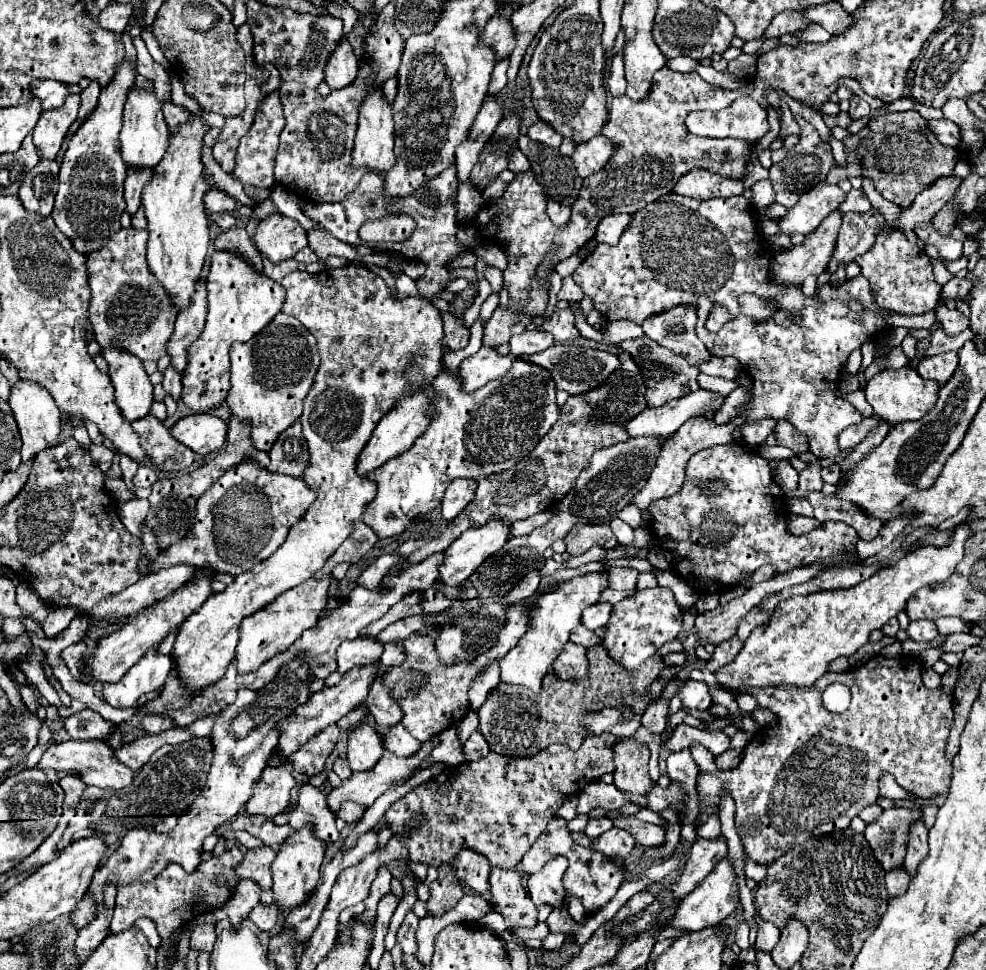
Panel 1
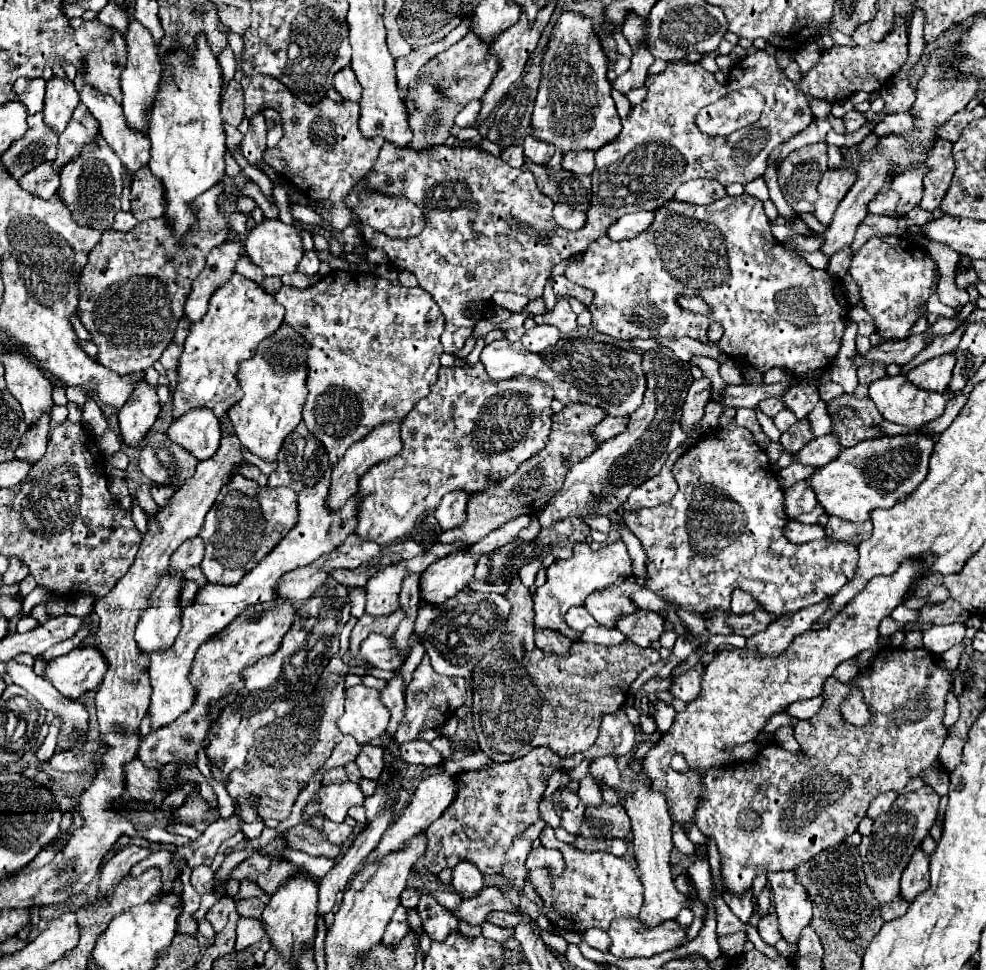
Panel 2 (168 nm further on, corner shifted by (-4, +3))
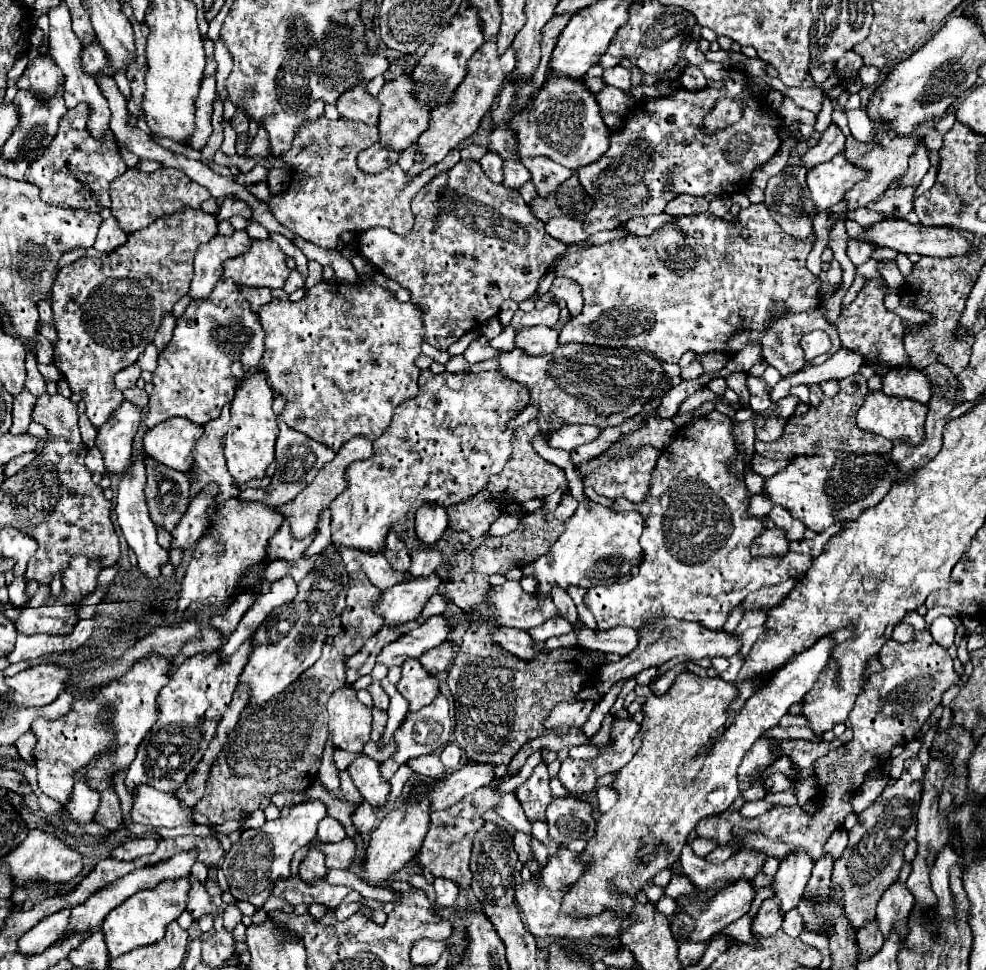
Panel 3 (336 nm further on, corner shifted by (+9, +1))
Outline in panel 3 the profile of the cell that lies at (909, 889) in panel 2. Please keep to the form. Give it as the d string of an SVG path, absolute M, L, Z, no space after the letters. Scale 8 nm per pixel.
M894 882L882 894L882 900L878 902L878 910L876 910L876 920L878 920L884 936L890 934L892 930L900 932L902 938L908 934L906 916L912 912L914 902L916 900L914 900L912 892L908 892L906 884L900 884L900 882Z

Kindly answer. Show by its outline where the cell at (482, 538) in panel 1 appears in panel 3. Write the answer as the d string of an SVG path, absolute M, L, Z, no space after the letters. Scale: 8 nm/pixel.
M438 574L414 576L406 582L400 582L378 600L378 614L384 616L384 624L404 624L420 616L422 608L432 594L438 592L442 578Z

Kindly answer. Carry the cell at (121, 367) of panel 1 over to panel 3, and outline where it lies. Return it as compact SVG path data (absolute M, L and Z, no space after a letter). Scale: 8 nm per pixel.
M124 400L114 416L98 428L96 446L104 456L108 472L122 472L132 456L132 440L142 422L140 406Z

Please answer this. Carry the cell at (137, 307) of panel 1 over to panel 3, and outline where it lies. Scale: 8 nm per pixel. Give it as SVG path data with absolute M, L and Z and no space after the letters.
M180 208L174 214L166 214L154 220L144 230L128 234L126 244L116 248L110 256L80 258L70 266L64 266L62 272L58 274L58 284L54 284L52 292L52 312L60 340L54 346L52 362L64 374L66 382L70 384L70 390L82 396L86 404L86 416L90 418L94 428L100 428L118 408L118 404L124 400L122 392L114 388L116 372L138 360L144 348L154 340L154 334L160 328L162 318L170 314L172 306L188 294L194 276L192 272L194 252L202 242L212 240L216 234L218 234L218 222L214 214L208 214L202 208Z

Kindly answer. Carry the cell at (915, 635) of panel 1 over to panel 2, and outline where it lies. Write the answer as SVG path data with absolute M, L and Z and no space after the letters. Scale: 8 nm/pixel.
M953 622L945 626L931 626L927 632L923 632L923 646L933 654L943 654L951 646L963 642L965 638L965 624Z

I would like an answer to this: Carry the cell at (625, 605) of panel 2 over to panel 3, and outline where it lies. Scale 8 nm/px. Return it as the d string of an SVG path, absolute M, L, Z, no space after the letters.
M714 410L710 412L708 416L684 426L678 430L678 436L674 438L674 442L670 446L666 446L662 450L662 458L658 460L658 468L654 468L654 484L650 484L650 498L644 502L644 504L630 504L626 500L616 500L612 502L612 510L614 512L626 512L626 510L636 510L638 514L642 514L644 518L644 532L640 536L640 546L644 550L644 558L640 562L640 572L638 576L632 576L628 582L620 583L615 582L611 585L596 585L592 586L588 592L586 592L586 598L584 598L584 604L586 608L594 614L596 622L598 622L598 630L610 630L610 628L616 628L616 626L630 626L630 628L640 628L642 622L646 622L646 618L652 618L652 616L674 616L678 620L688 620L688 622L700 622L704 626L710 626L712 630L720 630L724 626L724 622L728 620L728 614L742 604L742 600L750 594L750 592L756 592L760 590L762 586L774 586L774 584L782 584L786 580L794 580L794 582L800 582L808 568L812 566L812 558L810 556L804 556L804 554L798 554L798 552L792 552L788 550L784 556L752 556L750 554L750 546L752 542L766 530L764 528L764 518L754 518L748 514L748 506L750 506L750 492L744 484L744 478L736 478L736 472L732 470L732 464L730 460L738 456L738 450L736 450L736 444L734 444L734 436L732 436L732 420Z

